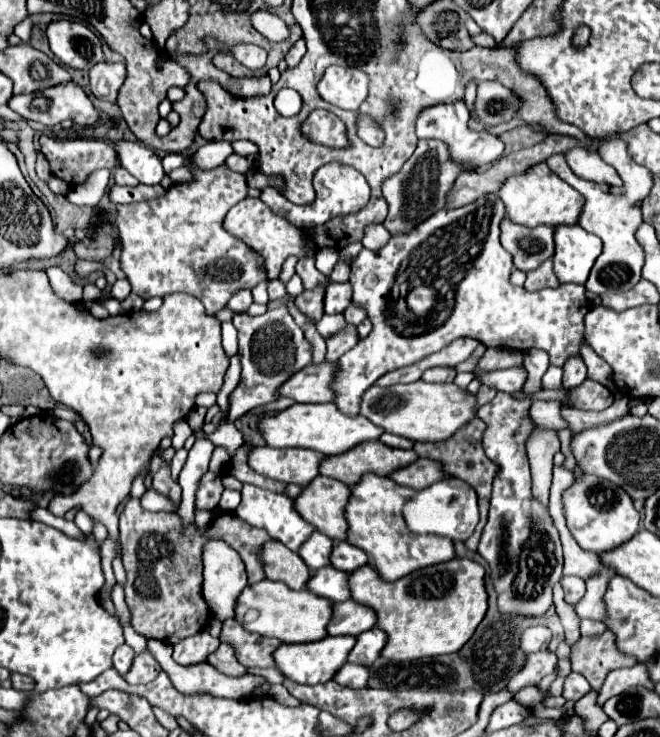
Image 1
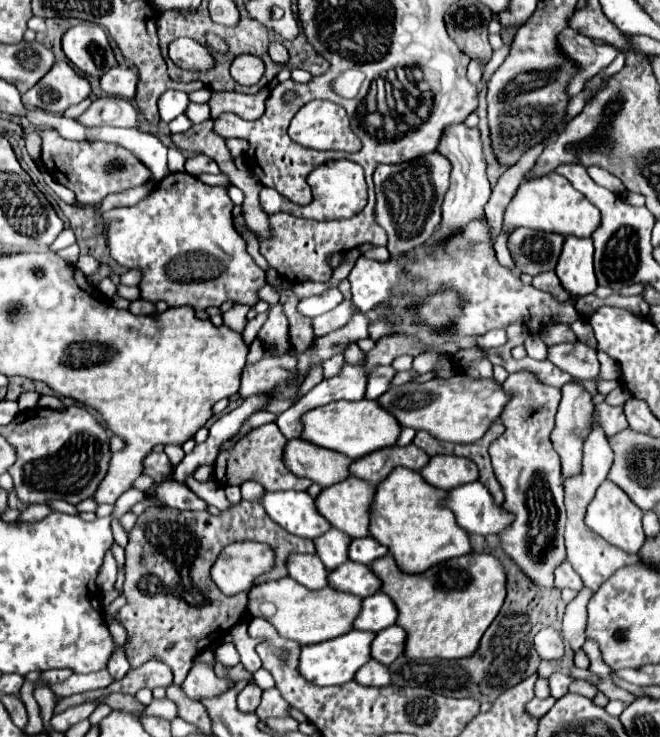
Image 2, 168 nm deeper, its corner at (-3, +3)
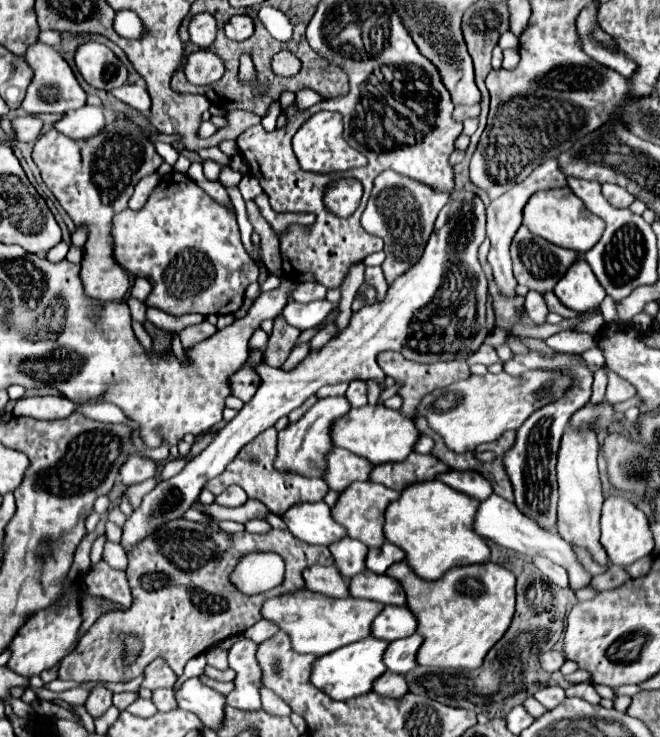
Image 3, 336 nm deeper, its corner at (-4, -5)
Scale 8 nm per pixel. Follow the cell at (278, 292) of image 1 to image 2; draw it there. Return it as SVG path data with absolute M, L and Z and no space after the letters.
M236 227L236 229L246 241L247 251L255 260L255 263L266 272L269 268L269 265L259 252L259 244L255 236L242 227Z

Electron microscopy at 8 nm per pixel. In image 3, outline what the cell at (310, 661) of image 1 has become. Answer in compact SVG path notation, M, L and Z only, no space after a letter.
M368 636L364 640L358 640L356 644L348 644L344 648L338 648L336 652L330 652L328 656L320 656L312 664L310 682L334 700L348 700L348 698L366 694L366 692L370 692L372 682L380 674L386 672L386 666L382 664L382 654L384 654L386 646L388 646L388 642L378 640L374 636Z

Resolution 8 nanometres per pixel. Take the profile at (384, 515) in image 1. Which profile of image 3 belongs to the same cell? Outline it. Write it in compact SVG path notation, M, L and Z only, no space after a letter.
M438 480L410 484L400 492L400 498L390 502L386 508L384 538L406 552L406 562L420 578L436 580L452 566L478 564L488 560L490 550L486 542L472 532L472 518L476 508L476 498L454 492Z

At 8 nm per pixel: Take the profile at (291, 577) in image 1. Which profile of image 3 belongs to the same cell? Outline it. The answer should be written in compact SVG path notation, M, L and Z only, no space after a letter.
M312 566L302 572L304 584L308 590L332 596L332 598L346 598L348 596L348 582L340 576L336 566Z

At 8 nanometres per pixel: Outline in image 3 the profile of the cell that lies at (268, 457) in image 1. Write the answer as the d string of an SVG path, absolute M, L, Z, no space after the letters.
M332 448L328 452L328 472L324 472L324 482L330 490L342 492L356 480L368 480L372 464L344 448Z

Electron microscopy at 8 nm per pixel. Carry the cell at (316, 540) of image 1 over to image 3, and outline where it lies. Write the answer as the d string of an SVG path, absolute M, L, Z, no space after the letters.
M344 538L338 540L336 544L330 544L330 552L334 556L336 568L344 578L350 578L358 572L364 570L364 560L366 560L366 546L354 538Z

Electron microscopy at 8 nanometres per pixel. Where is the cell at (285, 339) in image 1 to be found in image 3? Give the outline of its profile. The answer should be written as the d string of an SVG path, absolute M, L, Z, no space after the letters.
M148 308L146 318L148 318L148 322L152 322L156 328L168 330L168 332L180 332L180 330L183 330L186 326L199 324L206 319L205 316L197 313L175 316L174 314L166 314L166 312L162 312L162 310L156 310L156 308Z

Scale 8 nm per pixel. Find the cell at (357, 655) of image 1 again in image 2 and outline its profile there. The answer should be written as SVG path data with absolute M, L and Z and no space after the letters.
M395 624L391 628L385 628L385 630L377 632L375 644L371 644L371 656L375 660L379 660L381 664L389 666L403 654L405 640L407 640L407 632L401 626Z

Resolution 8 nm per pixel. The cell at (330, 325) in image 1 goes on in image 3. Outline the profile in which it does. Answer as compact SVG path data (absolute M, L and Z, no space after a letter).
M362 380L350 382L350 388L348 388L346 396L348 396L350 404L356 406L356 408L368 404L368 386L366 386L366 382L362 382Z

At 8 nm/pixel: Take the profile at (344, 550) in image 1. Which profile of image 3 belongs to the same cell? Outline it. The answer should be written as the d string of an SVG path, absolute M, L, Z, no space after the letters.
M384 542L380 548L370 548L368 550L366 570L376 572L376 574L384 574L388 566L392 566L400 560L404 560L404 552L398 546L390 544L390 542Z

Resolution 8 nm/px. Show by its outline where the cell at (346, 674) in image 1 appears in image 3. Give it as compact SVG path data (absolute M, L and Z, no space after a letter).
M386 672L380 680L376 680L376 684L372 684L372 692L388 698L400 698L408 692L408 684L402 674Z

